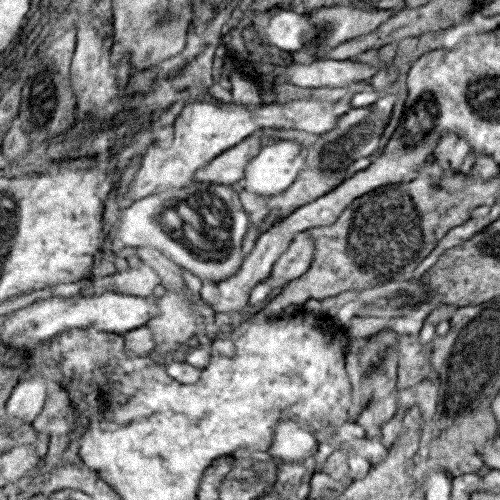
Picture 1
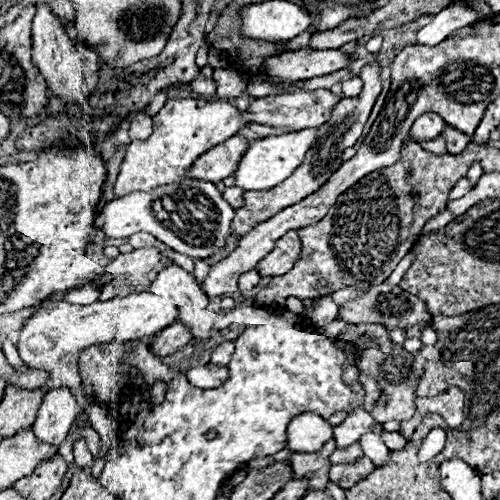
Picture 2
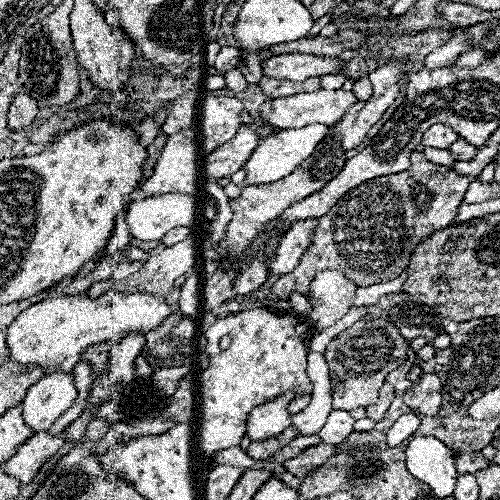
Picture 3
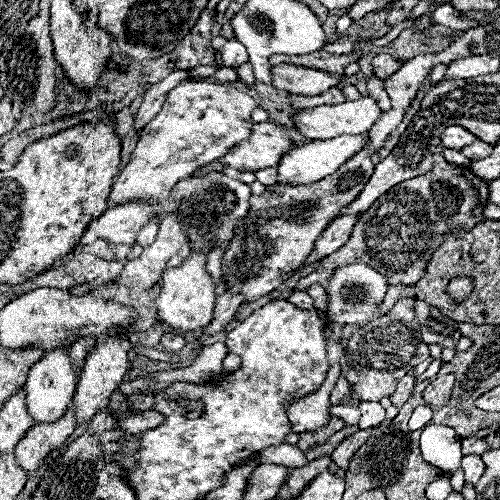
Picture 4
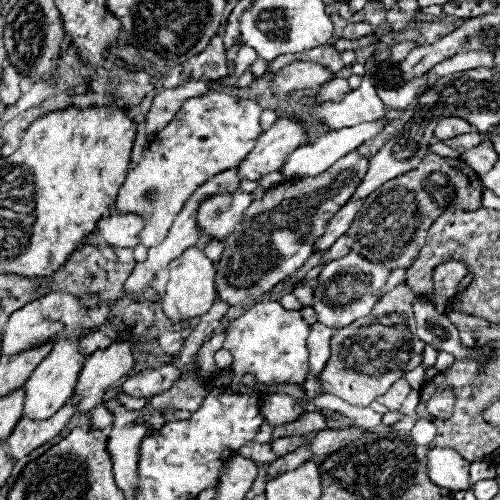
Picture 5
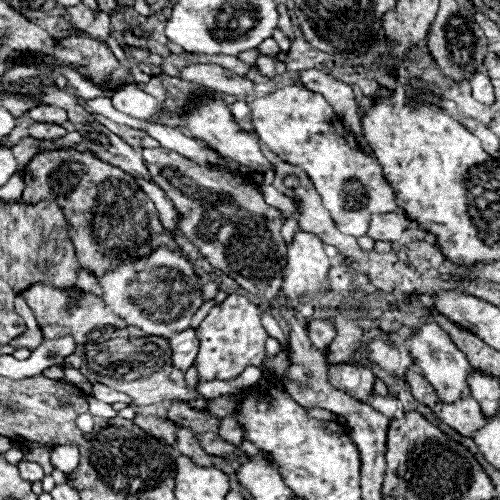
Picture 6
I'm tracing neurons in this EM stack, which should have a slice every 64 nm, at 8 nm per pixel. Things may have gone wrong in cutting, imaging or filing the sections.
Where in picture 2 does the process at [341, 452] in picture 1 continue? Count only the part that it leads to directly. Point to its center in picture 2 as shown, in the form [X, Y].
[349, 456]

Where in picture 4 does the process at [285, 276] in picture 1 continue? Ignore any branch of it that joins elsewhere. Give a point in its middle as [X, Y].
[336, 234]

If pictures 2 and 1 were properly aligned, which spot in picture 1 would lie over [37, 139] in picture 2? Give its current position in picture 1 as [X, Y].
[53, 149]

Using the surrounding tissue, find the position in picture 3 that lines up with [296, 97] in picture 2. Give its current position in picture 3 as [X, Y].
[301, 98]

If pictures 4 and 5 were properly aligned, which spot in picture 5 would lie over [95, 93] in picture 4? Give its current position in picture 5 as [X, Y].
[102, 85]

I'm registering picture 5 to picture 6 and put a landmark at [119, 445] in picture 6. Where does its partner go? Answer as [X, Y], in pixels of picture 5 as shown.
[384, 453]

